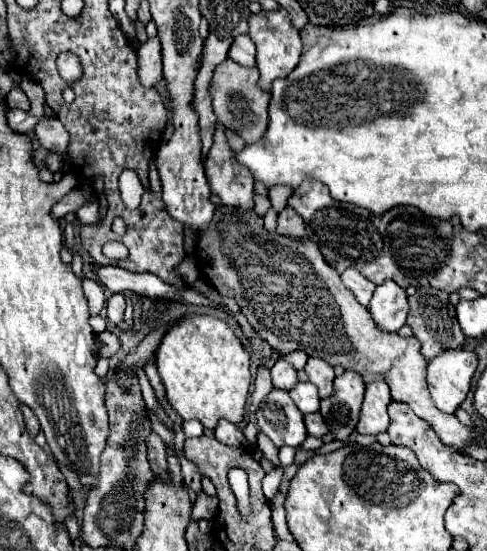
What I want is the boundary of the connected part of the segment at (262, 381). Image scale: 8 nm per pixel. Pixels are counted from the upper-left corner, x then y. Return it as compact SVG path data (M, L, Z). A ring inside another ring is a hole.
M257 368L257 378L255 378L255 392L253 392L253 396L251 396L251 408L249 408L249 412L251 412L251 422L255 424L255 410L257 410L257 404L269 394L269 370L267 368Z

